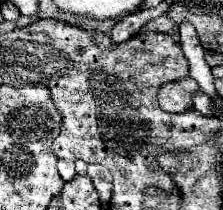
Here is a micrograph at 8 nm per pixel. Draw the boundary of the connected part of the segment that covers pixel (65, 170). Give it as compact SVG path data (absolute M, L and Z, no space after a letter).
M58 159L58 171L62 175L64 181L72 181L74 175L76 175L76 169L74 169L74 161L64 161L64 159Z

